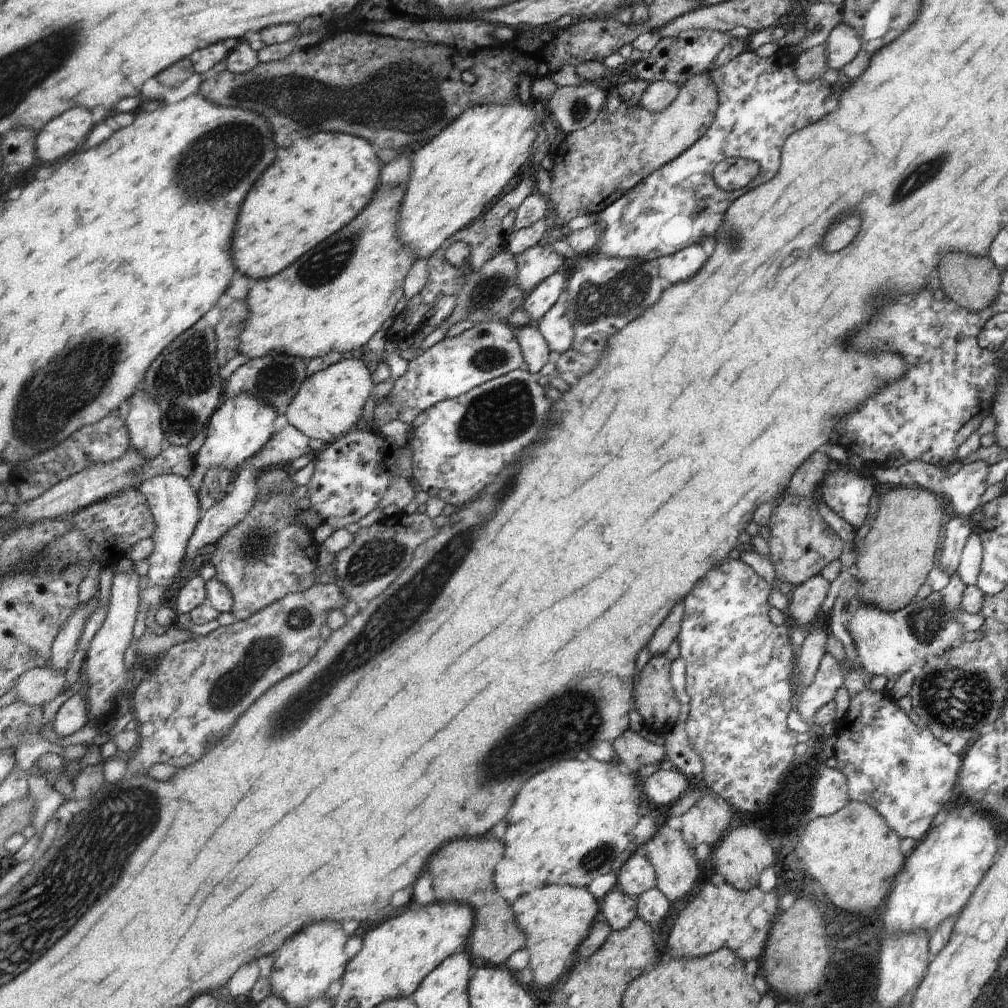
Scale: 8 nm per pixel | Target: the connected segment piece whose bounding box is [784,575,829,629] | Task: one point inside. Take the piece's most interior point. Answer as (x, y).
(804, 601)

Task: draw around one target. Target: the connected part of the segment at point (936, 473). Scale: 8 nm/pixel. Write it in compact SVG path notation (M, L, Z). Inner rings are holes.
M975 460L961 467L954 474L947 475L943 468L937 468L933 465L913 461L898 466L897 468L877 468L874 476L875 482L889 483L893 486L911 487L918 486L922 489L928 489L932 493L943 494L949 502L951 502L951 510L958 514L959 517L970 518L970 516L981 508L979 498L985 492L988 484L985 483L985 475L987 474L987 467L989 465L982 460Z

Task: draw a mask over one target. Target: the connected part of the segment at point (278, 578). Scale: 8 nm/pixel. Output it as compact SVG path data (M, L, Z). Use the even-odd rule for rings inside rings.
M275 466L261 472L256 506L245 520L216 542L217 549L209 558L215 567L215 576L229 587L234 596L232 614L239 621L246 621L289 593L305 592L322 583L313 575L313 570L317 568L319 550L312 532L309 533L307 527L292 522L301 510L297 510L296 501L291 501L297 486L289 482L288 475L285 466ZM279 484L283 486L282 493L267 500L269 488Z

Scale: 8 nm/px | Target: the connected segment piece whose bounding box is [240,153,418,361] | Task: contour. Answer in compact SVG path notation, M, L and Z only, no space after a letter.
M401 153L400 155L396 155L392 161L384 163L380 174L380 184L377 185L375 194L370 200L370 203L367 204L346 227L343 227L341 232L336 232L333 236L324 240L325 244L319 244L317 248L313 248L313 252L307 252L307 254L301 256L293 266L286 268L277 276L258 280L254 284L245 298L245 302L252 310L252 318L248 320L248 326L245 327L244 334L242 335L243 342L240 345L241 354L247 356L249 359L258 359L272 355L273 353L290 354L303 357L309 361L333 351L360 354L361 350L367 346L368 342L381 330L381 326L383 326L389 318L394 318L393 312L395 312L395 306L397 306L397 302L403 298L405 278L407 278L407 274L411 272L415 260L418 259L416 252L413 252L413 249L400 239L400 230L398 229L401 208L404 204L405 195L408 192L408 184L412 180L414 154L415 153Z

